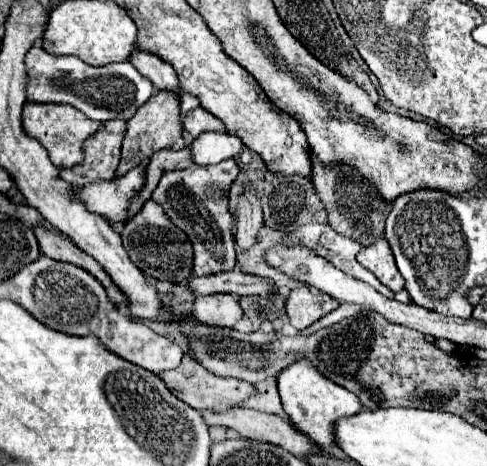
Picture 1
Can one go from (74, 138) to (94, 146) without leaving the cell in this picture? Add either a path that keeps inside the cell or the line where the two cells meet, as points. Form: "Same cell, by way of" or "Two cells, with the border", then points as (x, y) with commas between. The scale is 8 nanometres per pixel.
Two cells, with the border (60, 169), (73, 168), (84, 161), (84, 142), (86, 138), (89, 138), (102, 128), (103, 123)

